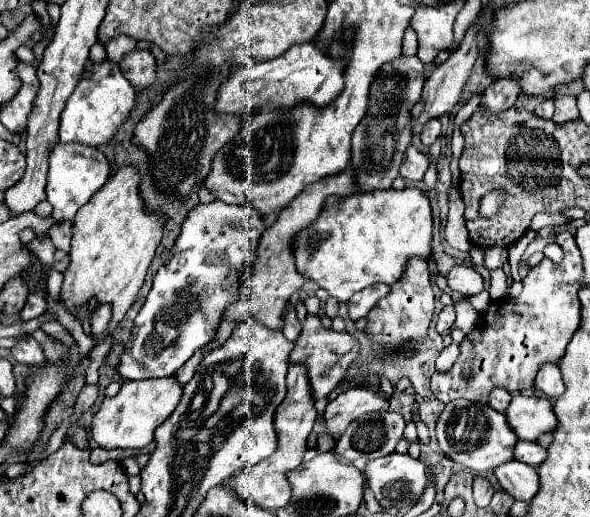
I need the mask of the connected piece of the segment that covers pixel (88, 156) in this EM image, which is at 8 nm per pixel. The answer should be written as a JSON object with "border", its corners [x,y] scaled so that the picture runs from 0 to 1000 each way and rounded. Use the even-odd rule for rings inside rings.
{"border":[[[97,273],[83,296],[83,342],[80,342],[80,385],[90,397],[90,424],[124,427],[127,412],[181,354],[185,315],[178,300],[137,277],[103,277]]]}

